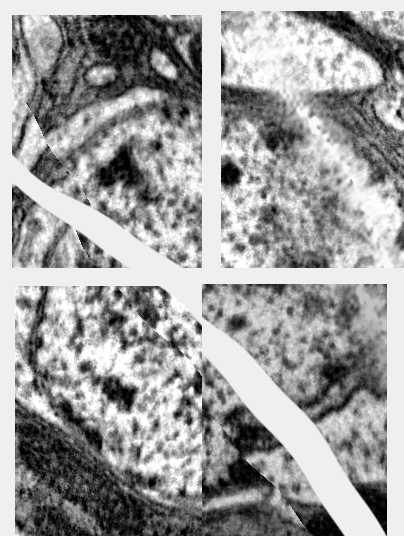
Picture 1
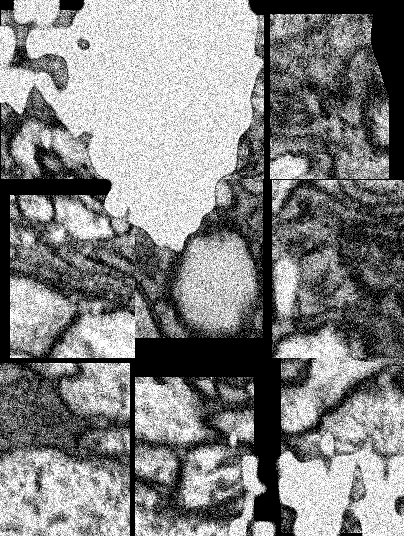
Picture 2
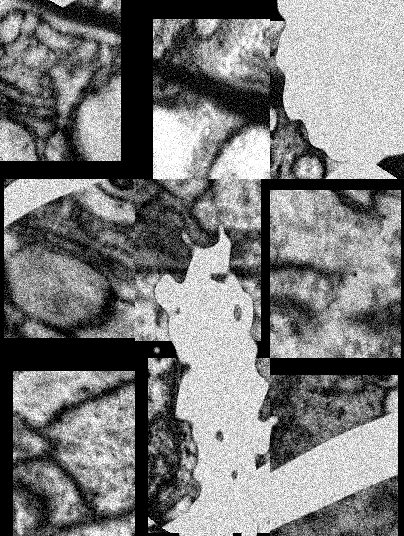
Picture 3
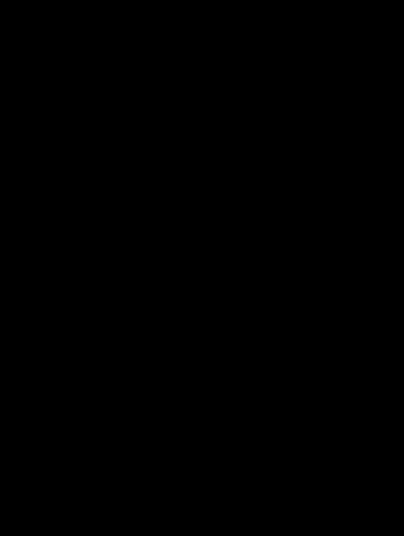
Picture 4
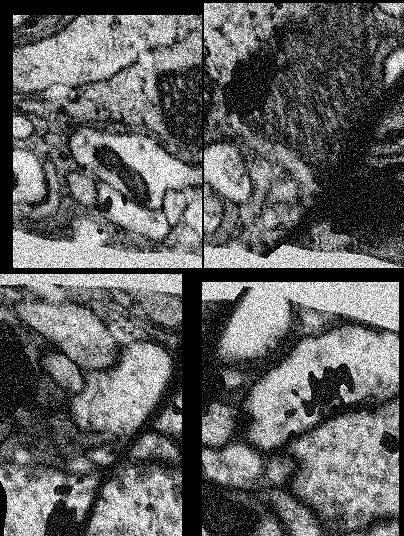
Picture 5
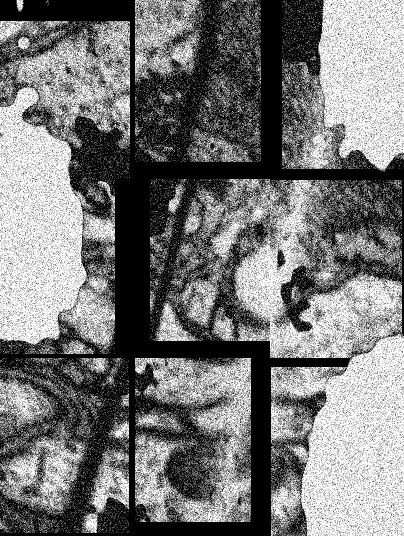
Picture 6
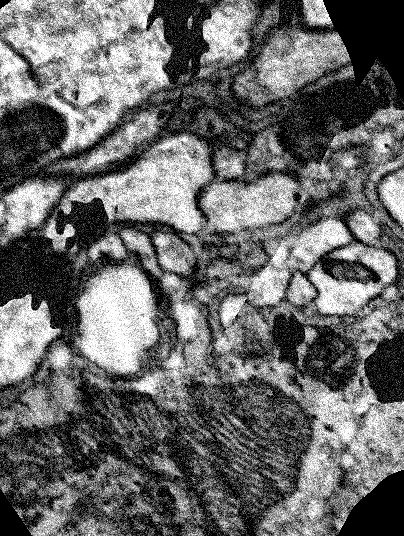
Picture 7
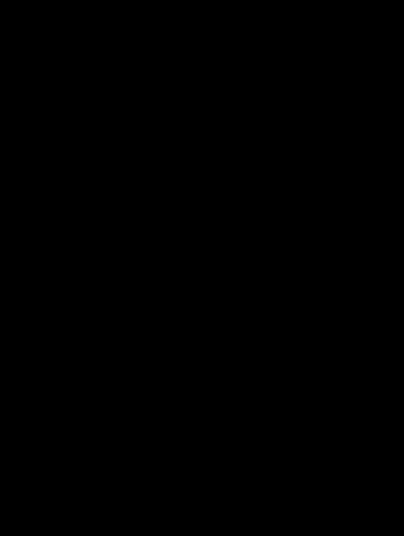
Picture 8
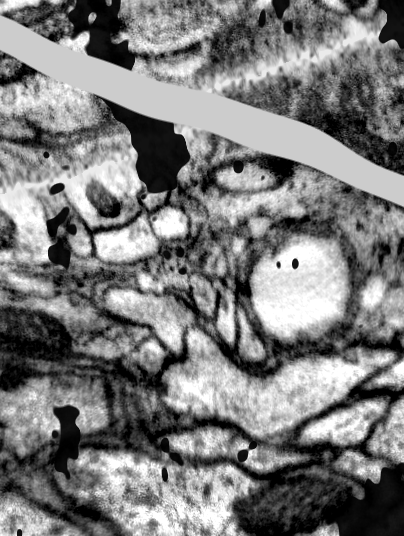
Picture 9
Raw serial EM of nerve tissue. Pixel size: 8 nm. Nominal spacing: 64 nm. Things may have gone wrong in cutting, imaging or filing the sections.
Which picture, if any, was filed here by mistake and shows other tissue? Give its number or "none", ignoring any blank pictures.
1

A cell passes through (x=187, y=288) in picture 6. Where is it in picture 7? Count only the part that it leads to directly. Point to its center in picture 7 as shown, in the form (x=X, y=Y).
(x=174, y=255)

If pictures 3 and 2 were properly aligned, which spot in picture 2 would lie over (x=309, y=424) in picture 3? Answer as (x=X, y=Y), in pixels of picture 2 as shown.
(x=315, y=70)

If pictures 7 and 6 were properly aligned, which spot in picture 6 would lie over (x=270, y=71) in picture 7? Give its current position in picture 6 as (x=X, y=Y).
(x=30, y=404)

